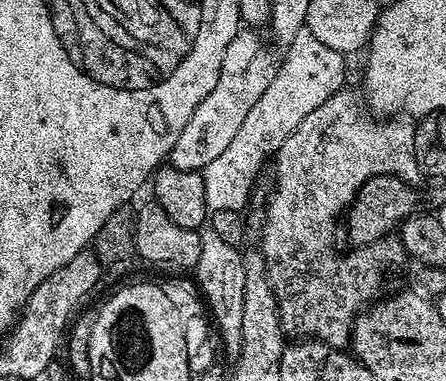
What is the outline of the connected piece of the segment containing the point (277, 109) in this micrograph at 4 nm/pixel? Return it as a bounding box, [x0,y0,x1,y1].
[201,28,348,212]

